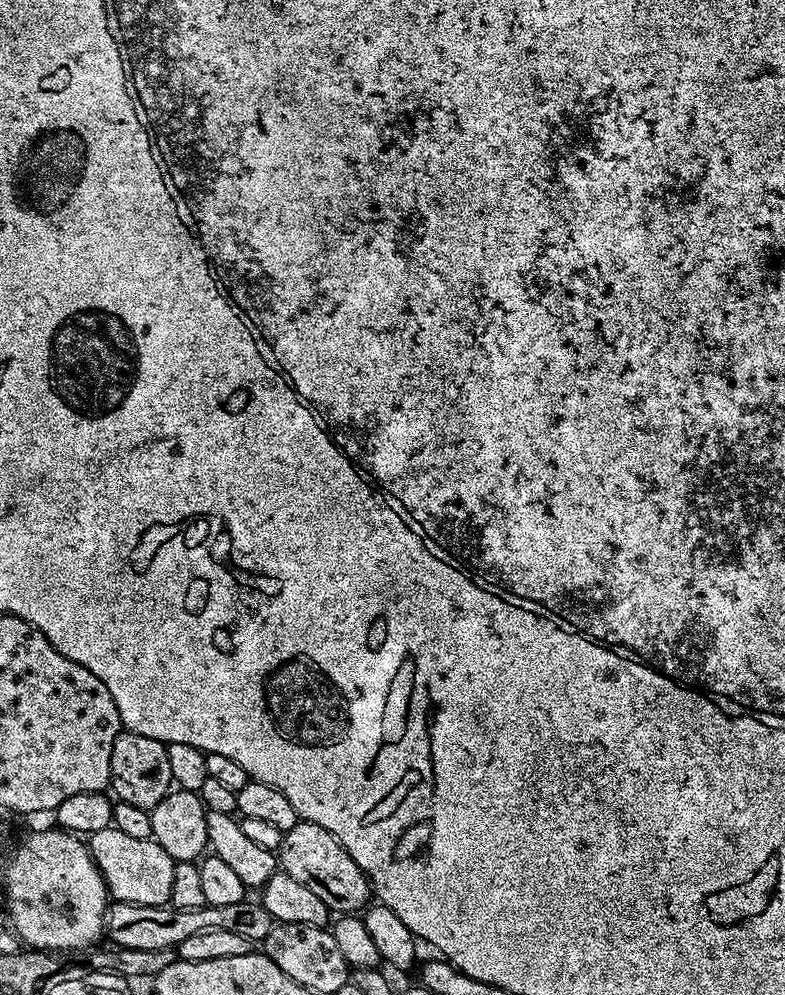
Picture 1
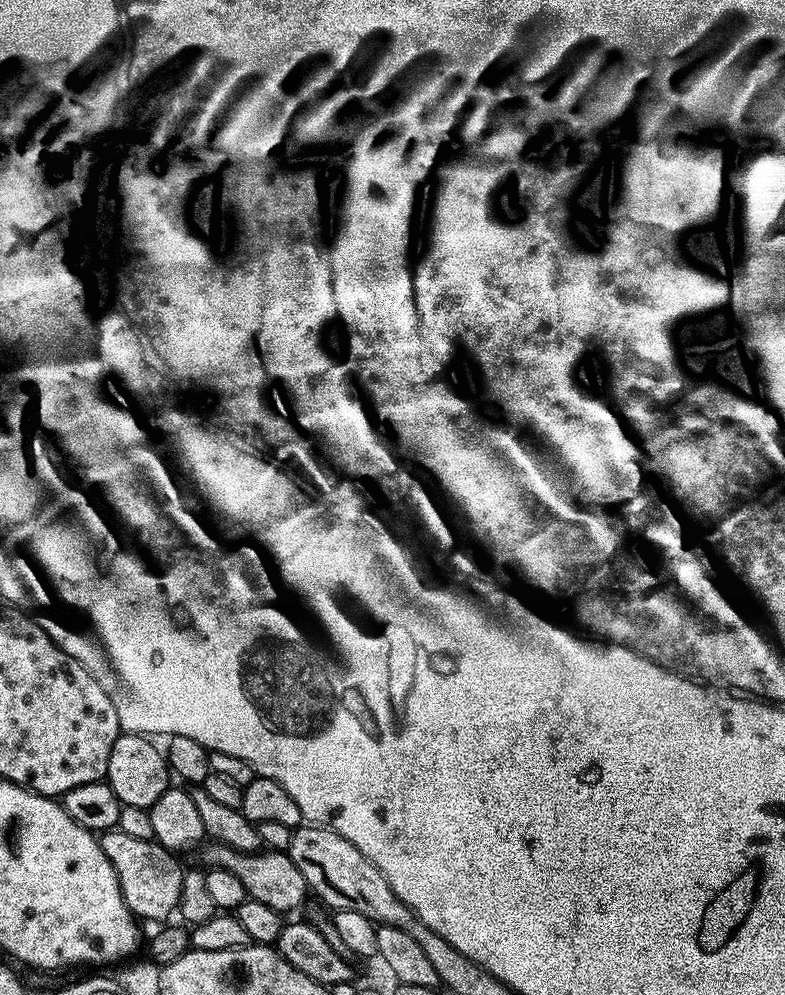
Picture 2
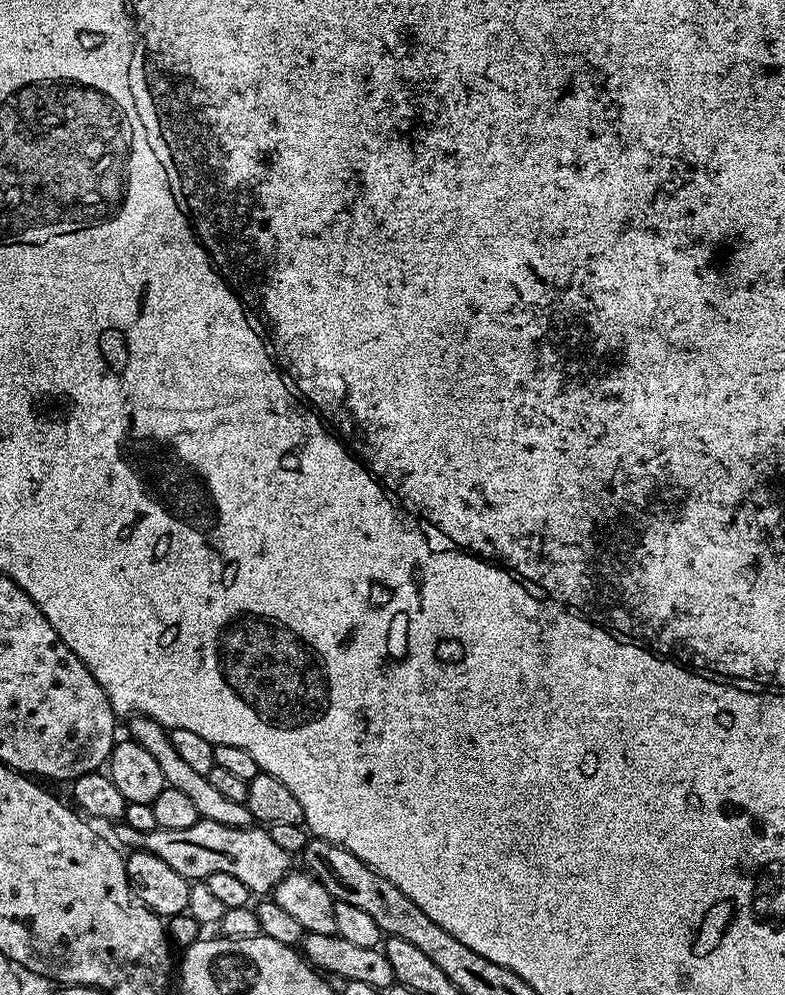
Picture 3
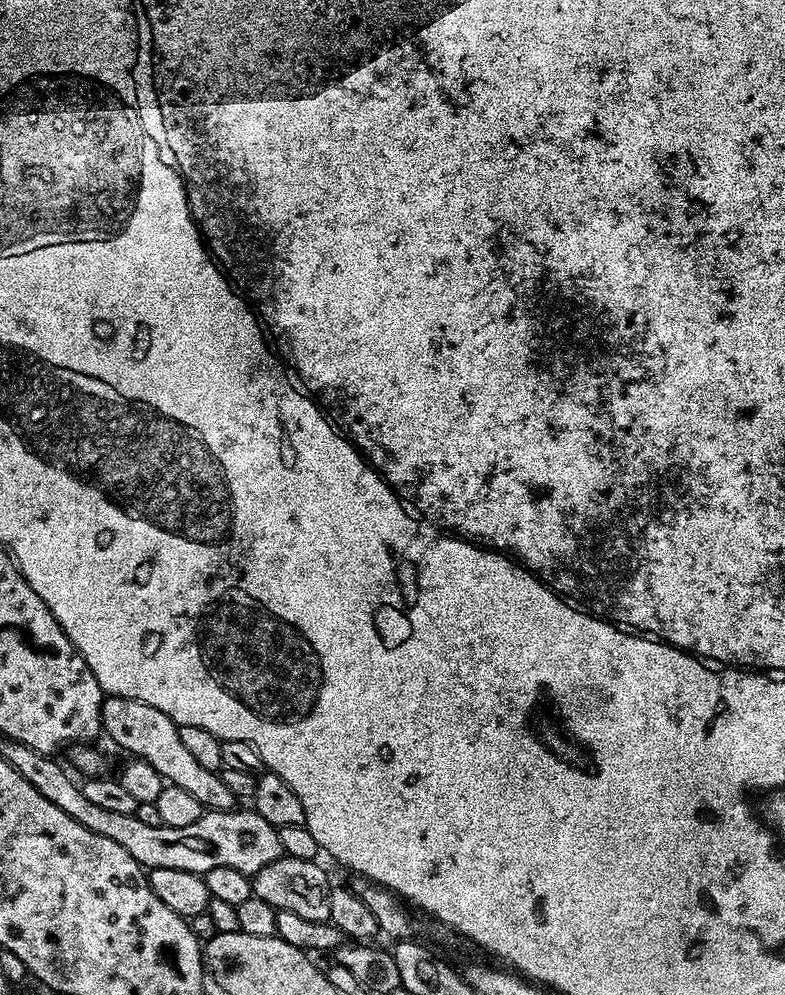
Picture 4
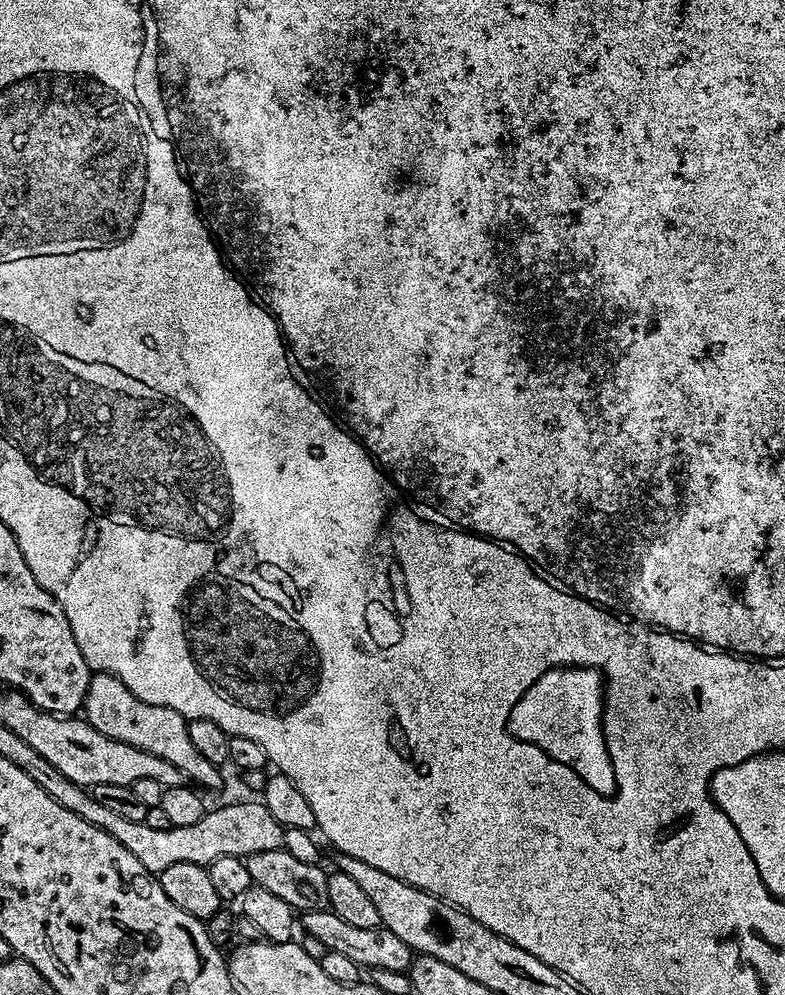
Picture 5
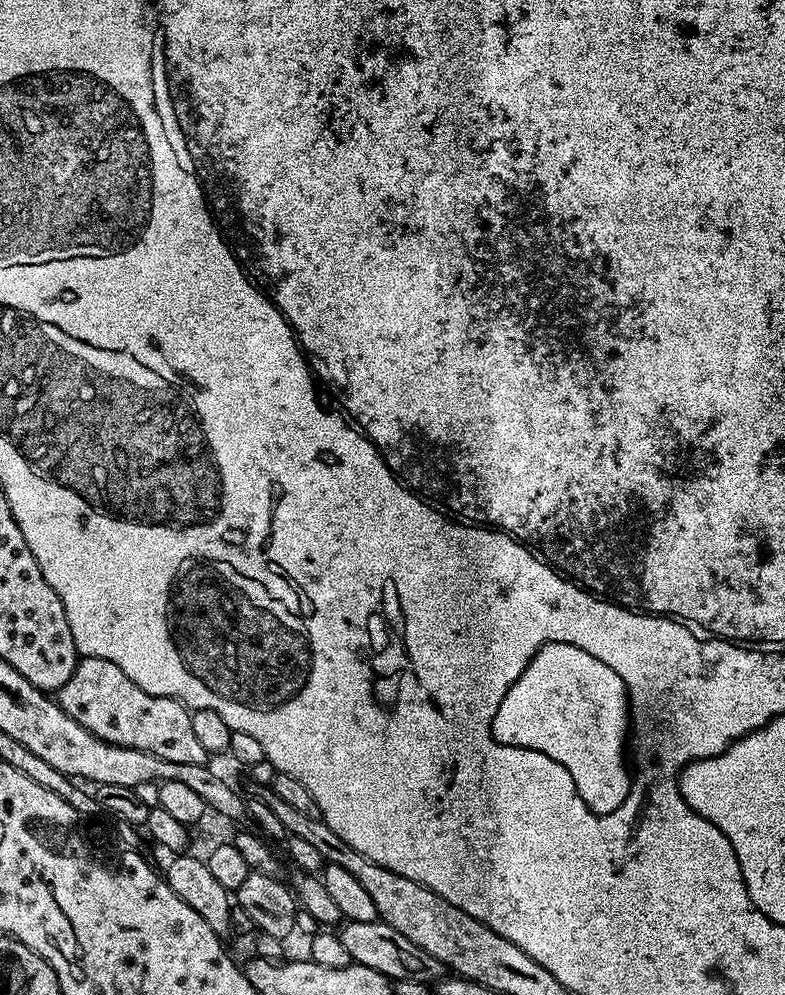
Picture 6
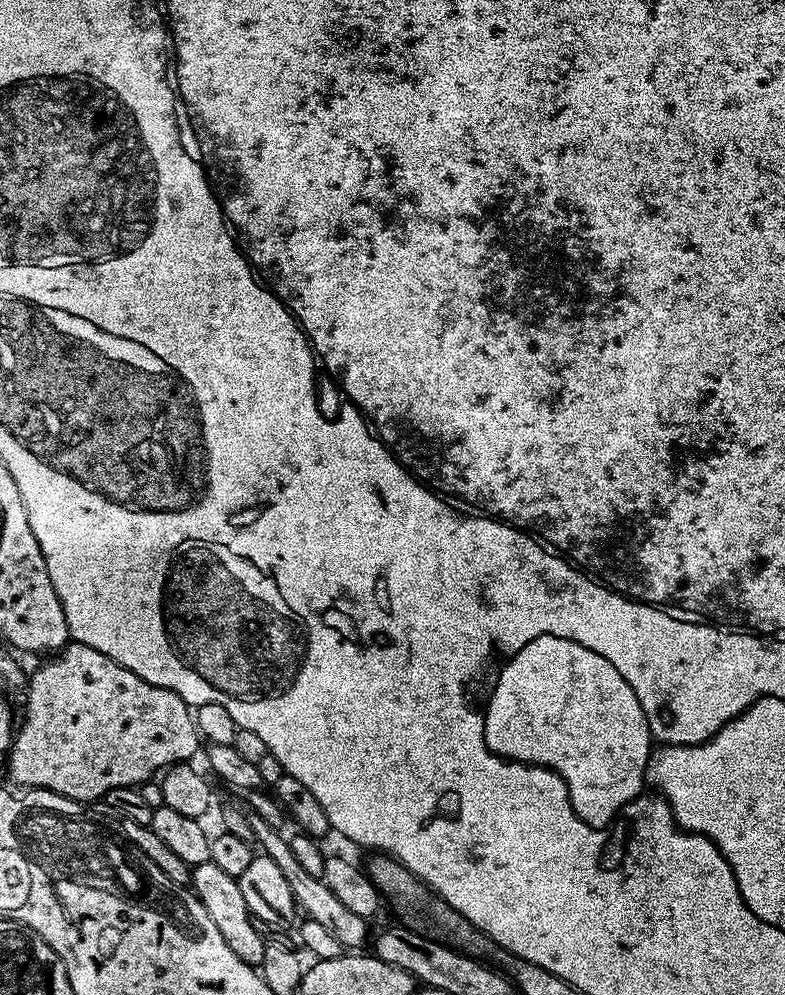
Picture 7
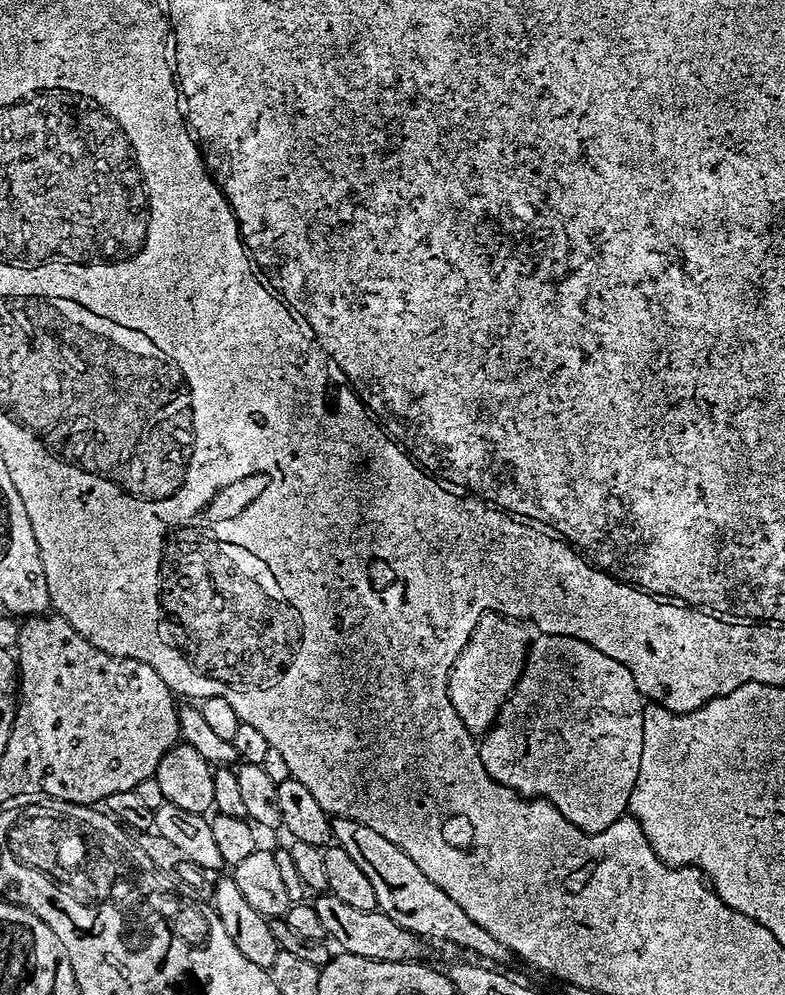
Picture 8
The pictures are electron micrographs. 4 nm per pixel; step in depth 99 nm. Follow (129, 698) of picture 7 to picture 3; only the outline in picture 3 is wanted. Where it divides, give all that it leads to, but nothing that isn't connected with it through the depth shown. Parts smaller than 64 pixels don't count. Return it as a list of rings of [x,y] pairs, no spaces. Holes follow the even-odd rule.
[[[149,716],[131,717],[127,724],[127,735],[145,747],[154,756],[154,760],[158,762],[164,775],[165,785],[174,790],[182,790],[182,794],[187,794],[193,800],[195,808],[198,809],[201,820],[222,822],[222,826],[234,826],[235,828],[253,827],[254,821],[247,803],[234,802],[233,799],[226,798],[221,791],[215,789],[213,783],[208,781],[207,776],[195,773],[193,767],[171,745],[169,729],[156,720],[152,720]]]

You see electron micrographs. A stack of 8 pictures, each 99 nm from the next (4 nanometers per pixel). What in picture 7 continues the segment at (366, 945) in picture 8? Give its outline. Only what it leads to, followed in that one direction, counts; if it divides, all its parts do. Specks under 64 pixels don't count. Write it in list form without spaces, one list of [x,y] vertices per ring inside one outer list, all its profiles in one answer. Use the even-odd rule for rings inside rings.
[[[255,810],[249,811],[247,815],[250,827],[253,830],[253,838],[258,848],[260,844],[259,851],[263,855],[274,858],[274,862],[278,862],[278,867],[282,869],[282,875],[285,876],[286,882],[290,882],[290,890],[294,894],[299,911],[307,919],[319,922],[327,932],[334,934],[334,938],[338,938],[341,949],[363,949],[360,947],[367,940],[369,943],[370,940],[370,932],[368,936],[369,921],[363,916],[352,913],[342,902],[338,902],[338,898],[334,898],[334,894],[330,894],[330,890],[323,880],[309,874],[304,867],[298,864],[298,859],[294,858],[294,853],[289,844],[289,837],[287,835],[283,836],[285,833],[281,829],[270,826],[269,822],[260,817]]]

